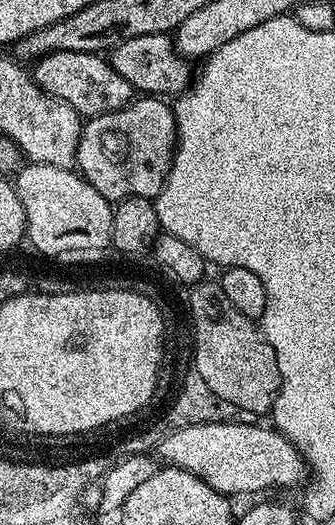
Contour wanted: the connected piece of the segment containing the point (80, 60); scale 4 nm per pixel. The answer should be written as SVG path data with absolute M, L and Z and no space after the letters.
M62 50L40 57L31 65L32 81L54 98L66 102L82 118L101 116L125 108L134 99L134 89L103 55L94 52Z

